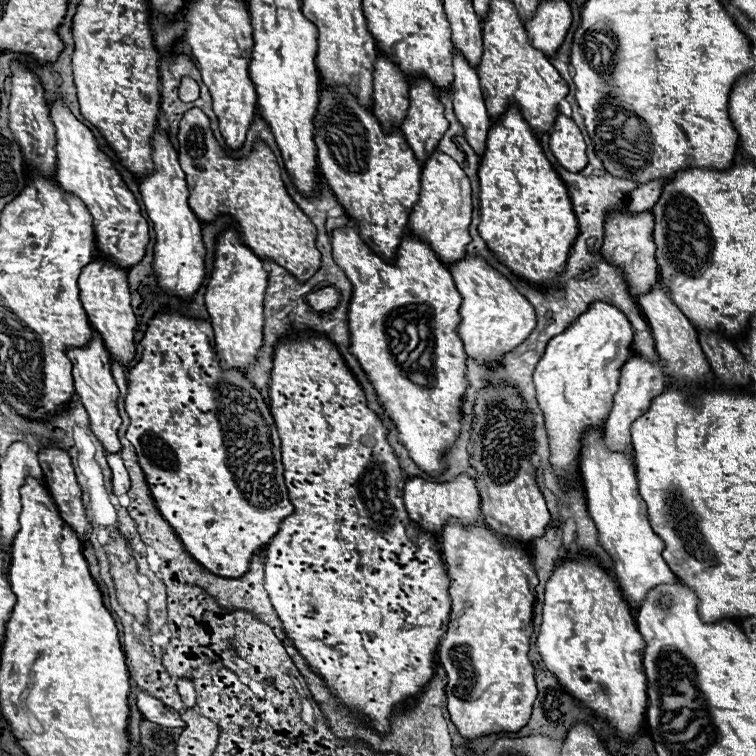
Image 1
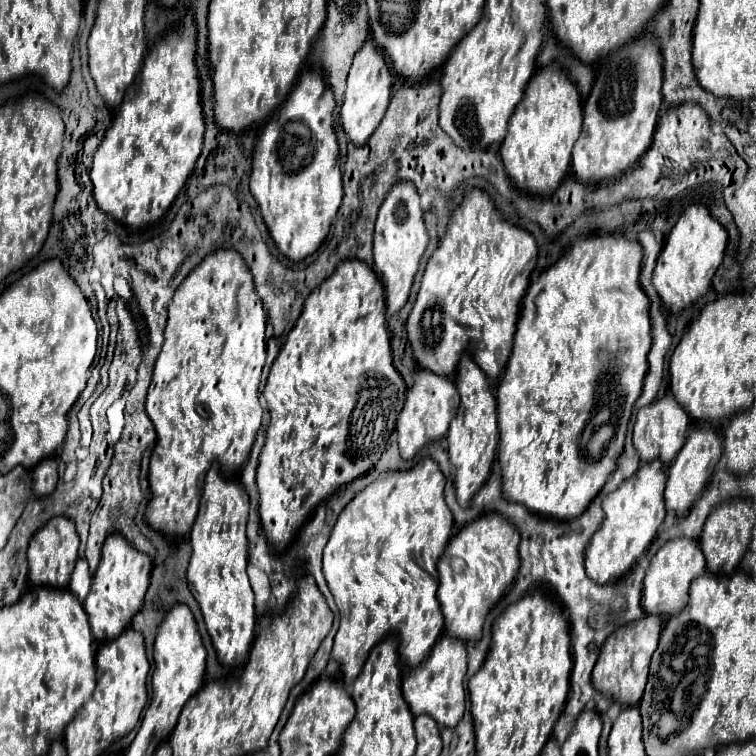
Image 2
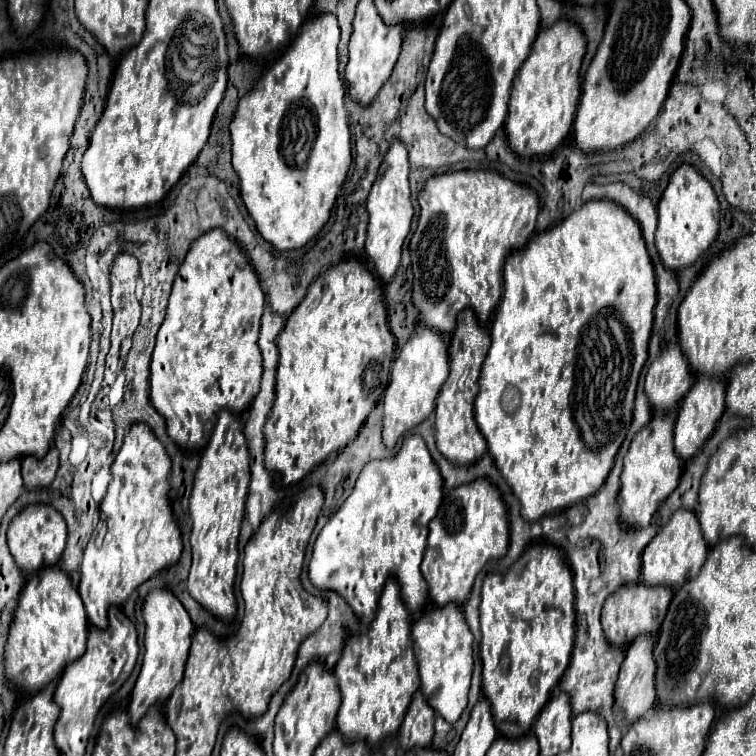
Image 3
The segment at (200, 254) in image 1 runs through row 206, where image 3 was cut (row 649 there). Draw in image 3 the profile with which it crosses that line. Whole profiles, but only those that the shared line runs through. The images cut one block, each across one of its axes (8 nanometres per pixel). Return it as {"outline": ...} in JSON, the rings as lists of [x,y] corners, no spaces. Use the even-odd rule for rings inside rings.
{"outline":[[[168,588],[152,590],[144,602],[142,614],[146,622],[146,636],[144,636],[146,652],[144,652],[140,676],[132,692],[130,710],[128,710],[132,726],[138,726],[138,722],[146,716],[150,706],[168,700],[172,690],[182,682],[184,666],[188,660],[188,650],[192,644],[192,634],[194,634],[194,624],[190,620],[190,614]]]}

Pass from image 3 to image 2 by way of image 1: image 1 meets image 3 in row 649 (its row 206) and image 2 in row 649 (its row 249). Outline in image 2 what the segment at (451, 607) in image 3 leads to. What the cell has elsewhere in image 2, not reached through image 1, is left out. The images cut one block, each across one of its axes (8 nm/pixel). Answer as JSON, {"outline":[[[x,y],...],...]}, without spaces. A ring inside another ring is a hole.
{"outline":[[[442,634],[434,644],[432,652],[424,658],[422,664],[412,668],[402,682],[404,698],[414,716],[430,714],[440,728],[452,728],[462,720],[466,692],[464,692],[464,676],[468,670],[468,654],[464,640],[456,640],[448,634]]]}

